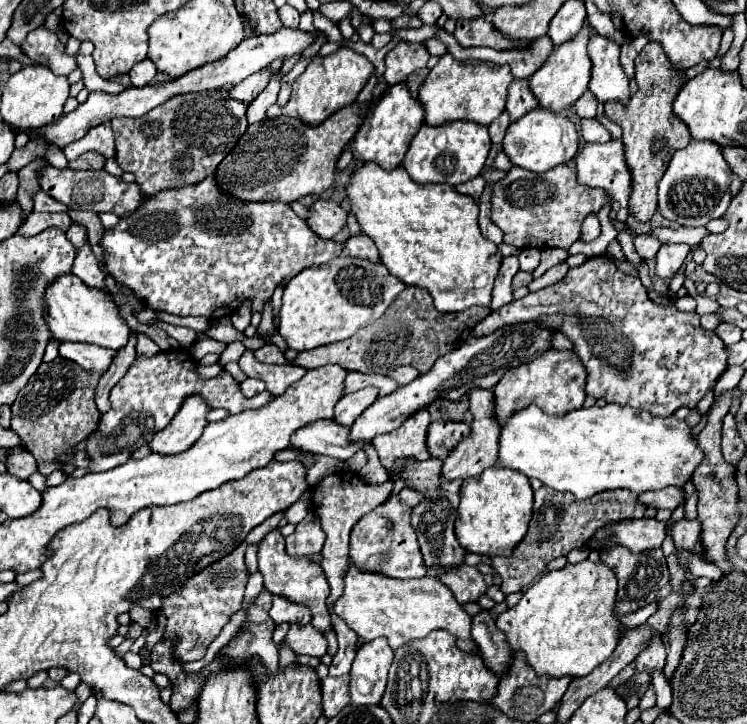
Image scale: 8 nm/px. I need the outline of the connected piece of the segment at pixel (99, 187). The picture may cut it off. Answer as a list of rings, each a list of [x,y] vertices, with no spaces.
[[[48,166],[42,170],[40,184],[48,196],[66,204],[70,210],[92,210],[96,214],[112,212],[120,218],[134,214],[138,206],[142,206],[142,202],[146,200],[136,182],[128,184],[116,176],[110,176],[106,170],[56,170],[54,166]]]

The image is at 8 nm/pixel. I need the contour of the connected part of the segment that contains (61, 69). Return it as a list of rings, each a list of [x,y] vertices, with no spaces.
[[[40,26],[32,34],[28,34],[26,42],[22,44],[22,52],[32,62],[48,66],[54,74],[68,76],[78,66],[76,56],[66,54],[64,44],[56,38],[54,32],[46,30],[44,26]]]

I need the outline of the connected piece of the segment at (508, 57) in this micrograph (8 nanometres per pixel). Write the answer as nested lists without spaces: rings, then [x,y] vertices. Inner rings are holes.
[[[436,28],[436,38],[446,44],[448,52],[456,60],[480,60],[492,64],[508,64],[514,78],[530,78],[544,60],[552,54],[554,42],[544,36],[532,40],[524,50],[492,50],[492,48],[460,48],[454,34],[448,34],[444,28]]]

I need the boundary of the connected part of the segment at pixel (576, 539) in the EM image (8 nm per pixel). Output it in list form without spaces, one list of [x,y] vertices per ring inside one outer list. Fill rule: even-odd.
[[[542,486],[540,490],[534,492],[534,514],[524,540],[512,550],[510,558],[508,556],[490,558],[490,566],[502,578],[500,590],[504,594],[526,590],[530,584],[534,584],[540,578],[540,574],[546,572],[546,564],[550,560],[558,556],[566,556],[574,548],[586,546],[592,534],[604,524],[618,522],[624,518],[640,518],[644,516],[644,512],[646,506],[638,504],[636,494],[630,490],[606,490],[584,502],[576,502],[576,498],[572,498],[572,494],[568,492],[554,492]],[[606,496],[612,496],[612,500]]]

